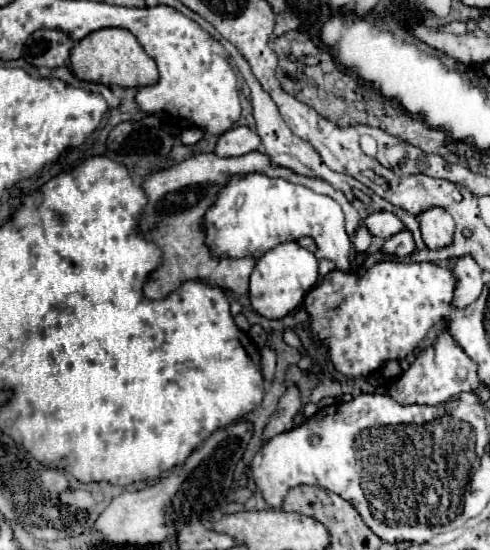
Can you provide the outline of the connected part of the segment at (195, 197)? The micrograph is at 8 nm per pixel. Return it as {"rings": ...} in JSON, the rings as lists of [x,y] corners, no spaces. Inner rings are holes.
{"rings":[[[253,151],[253,153],[241,155],[241,157],[225,157],[225,159],[217,157],[215,153],[199,153],[199,155],[193,155],[193,157],[189,157],[181,163],[165,169],[165,171],[153,173],[143,183],[143,189],[149,197],[149,203],[147,203],[145,213],[141,217],[141,229],[149,229],[149,231],[145,231],[147,239],[155,241],[163,249],[163,255],[165,255],[163,265],[149,275],[149,279],[143,287],[145,297],[165,299],[181,283],[191,281],[191,279],[201,279],[209,285],[223,287],[223,289],[235,291],[239,295],[245,295],[249,291],[249,277],[251,277],[251,271],[255,267],[255,259],[253,257],[241,257],[241,259],[225,257],[225,259],[219,259],[217,255],[213,255],[209,251],[209,247],[205,243],[205,229],[203,229],[205,213],[207,213],[207,209],[211,209],[215,205],[219,191],[229,183],[229,179],[233,175],[249,175],[249,173],[265,173],[269,177],[283,177],[291,183],[305,185],[305,187],[313,189],[315,193],[337,199],[337,203],[343,205],[347,235],[353,235],[355,229],[361,225],[361,217],[359,217],[357,209],[345,199],[345,195],[341,191],[333,189],[323,179],[305,177],[305,175],[295,173],[289,167],[281,167],[281,165],[273,163],[267,153]]]}

